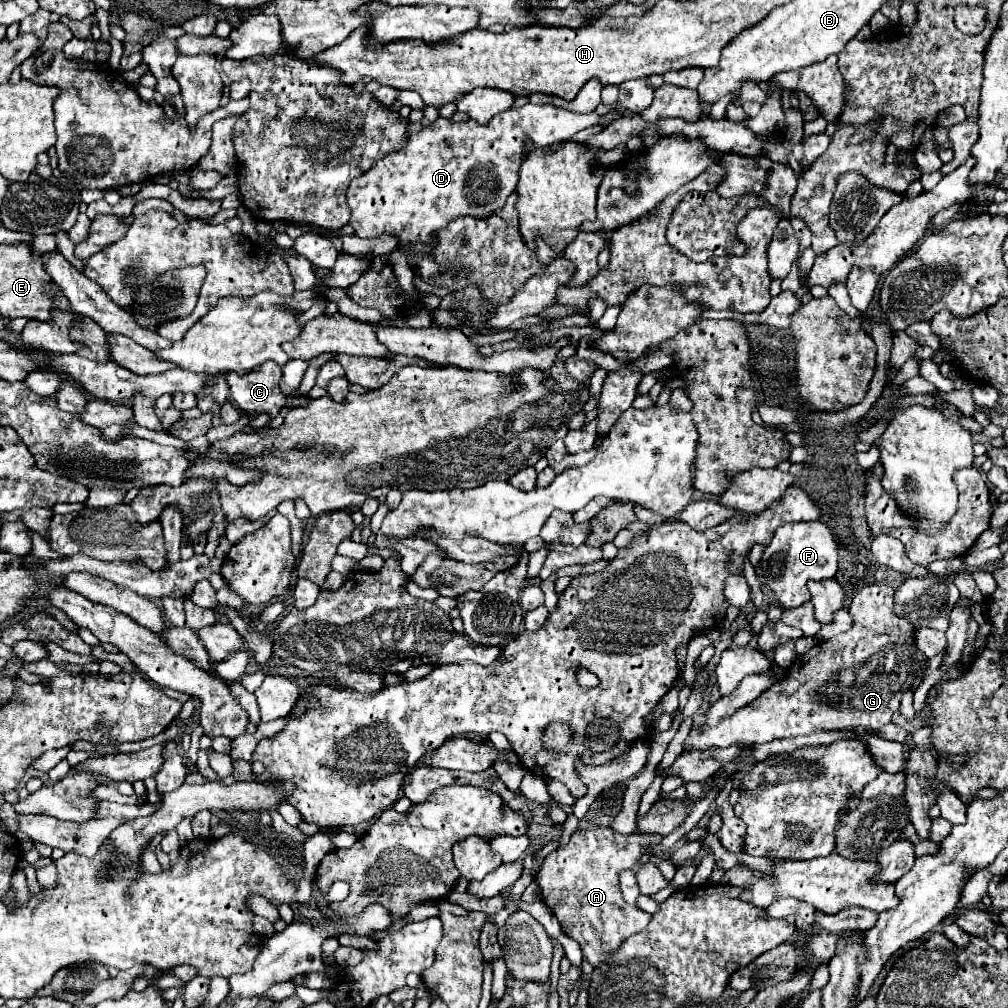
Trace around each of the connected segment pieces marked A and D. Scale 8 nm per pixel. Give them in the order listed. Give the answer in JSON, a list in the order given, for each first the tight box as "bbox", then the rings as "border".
[{"bbox":[536,828,662,966],"border":[[[612,828],[576,830],[564,848],[554,850],[544,858],[542,868],[536,874],[536,882],[542,888],[544,902],[558,918],[562,932],[576,940],[582,948],[584,960],[590,966],[608,962],[620,944],[648,926],[652,916],[638,906],[626,904],[618,878],[622,870],[632,868],[644,852],[652,852],[662,840],[660,834],[618,834]]]},{"bbox":[346,104,618,248],"border":[[[526,104],[522,108],[506,110],[504,114],[496,114],[488,126],[480,126],[472,120],[454,122],[450,118],[438,118],[430,126],[424,126],[420,132],[410,134],[406,148],[388,154],[376,166],[354,178],[346,190],[346,200],[350,206],[350,226],[354,234],[360,238],[380,238],[382,234],[390,234],[398,238],[398,248],[408,248],[416,244],[436,244],[434,232],[448,226],[454,218],[472,216],[472,218],[490,218],[500,210],[506,198],[514,192],[518,182],[518,170],[524,156],[524,138],[534,140],[538,146],[552,146],[556,142],[572,138],[576,132],[606,122],[616,120],[618,114],[610,112],[606,116],[596,114],[576,114],[570,110],[556,108],[552,104]]]}]

